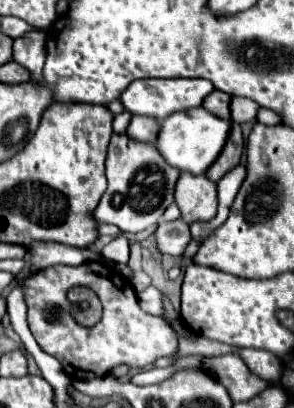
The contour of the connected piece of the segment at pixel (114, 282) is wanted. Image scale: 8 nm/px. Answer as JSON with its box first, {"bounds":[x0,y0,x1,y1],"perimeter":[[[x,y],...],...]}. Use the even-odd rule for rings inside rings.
{"bounds":[25,262,179,380],"perimeter":[[[87,262],[87,264],[81,264],[81,266],[53,266],[53,268],[47,268],[47,270],[35,274],[35,276],[31,276],[25,284],[25,302],[27,302],[27,308],[29,308],[29,312],[27,312],[29,328],[31,328],[37,344],[47,354],[55,356],[61,362],[63,370],[67,372],[67,376],[71,380],[105,376],[117,364],[129,364],[131,368],[143,368],[143,366],[153,364],[157,358],[173,356],[179,350],[175,330],[163,318],[145,314],[137,304],[137,294],[131,288],[129,280],[125,280],[113,266],[107,266],[103,262],[101,264],[99,262]],[[77,284],[79,286],[91,286],[97,292],[97,296],[101,298],[101,304],[103,304],[103,318],[91,328],[81,326],[71,314],[71,302],[67,300],[67,290],[77,286]]]}

